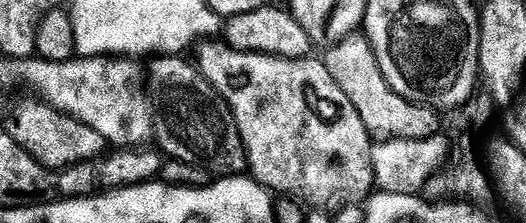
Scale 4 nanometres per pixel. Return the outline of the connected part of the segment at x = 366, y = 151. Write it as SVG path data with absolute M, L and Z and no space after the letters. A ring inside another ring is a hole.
M226 42L224 47L220 48L220 72L212 72L212 79L208 83L228 103L234 118L238 122L238 130L244 139L244 148L248 151L250 176L257 184L261 184L263 188L267 188L281 197L295 198L300 202L307 200L310 204L316 203L318 195L325 189L330 189L338 199L343 199L346 202L351 200L352 203L358 206L367 201L374 192L372 178L372 146L374 140L368 131L368 127L362 122L362 118L358 118L358 110L354 110L354 105L350 103L350 98L346 98L346 94L342 94L342 86L338 86L338 82L334 82L334 78L330 78L330 70L324 65L323 59L312 59L286 60L283 56L261 56L258 52L242 52Z

